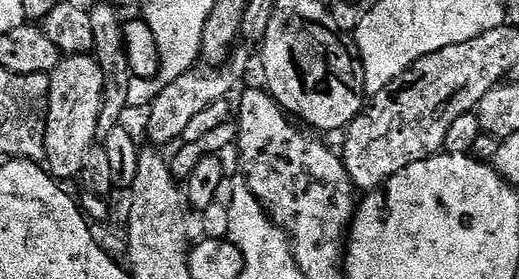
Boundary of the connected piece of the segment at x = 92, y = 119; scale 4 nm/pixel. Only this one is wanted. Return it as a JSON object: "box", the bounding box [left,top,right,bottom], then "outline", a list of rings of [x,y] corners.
{"box":[45,56,103,179],"outline":[[[64,56],[49,76],[51,82],[45,131],[45,165],[51,176],[56,179],[78,178],[82,174],[89,147],[97,141],[97,119],[103,102],[103,72],[94,56]]]}

